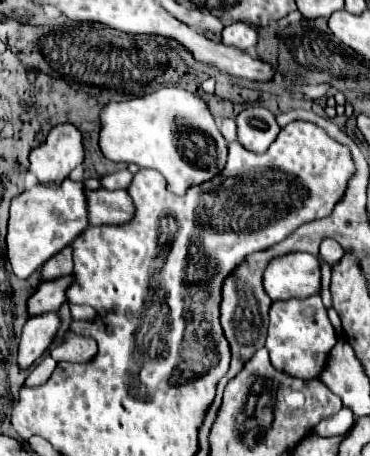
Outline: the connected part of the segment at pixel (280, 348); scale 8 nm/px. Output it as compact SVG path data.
M319 296L273 302L269 312L269 336L265 348L269 350L269 358L275 370L285 372L293 378L301 378L305 382L317 380L325 370L327 356L335 342L335 330Z

